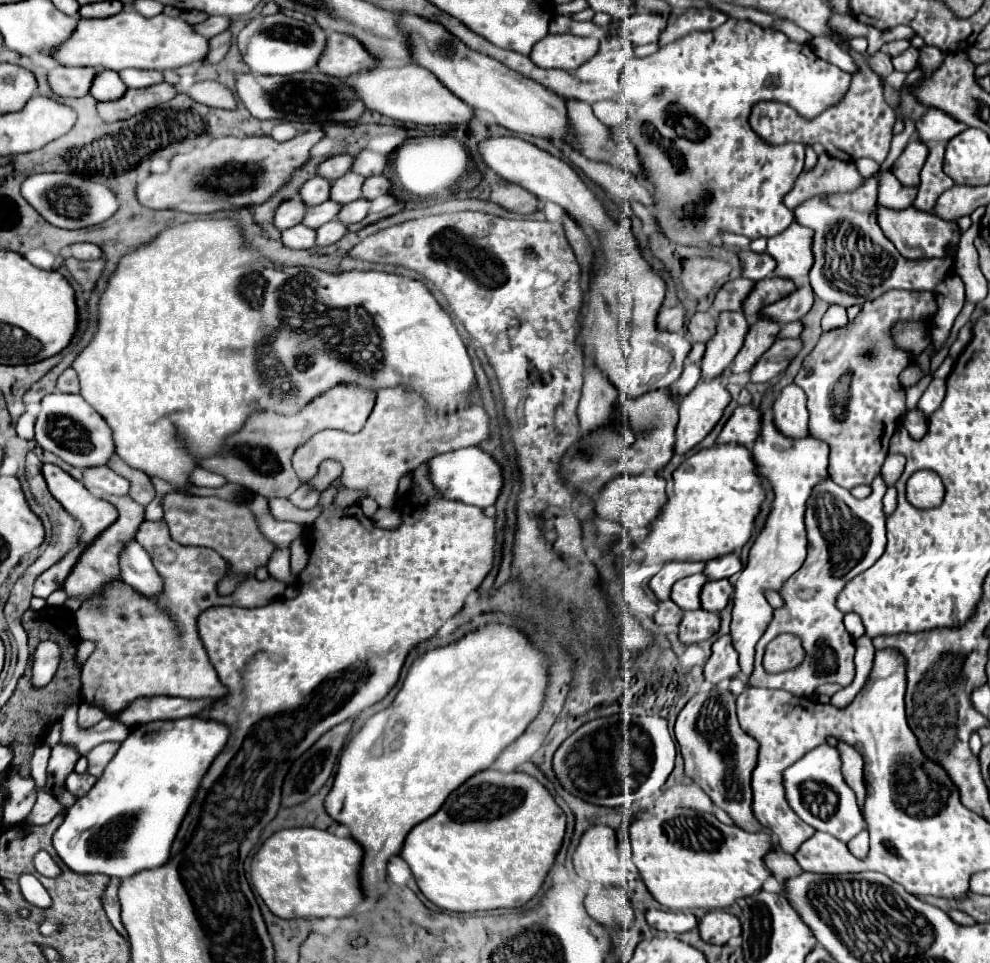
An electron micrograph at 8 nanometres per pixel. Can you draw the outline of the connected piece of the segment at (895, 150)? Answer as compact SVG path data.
M905 118L905 130L903 130L901 134L893 136L889 156L887 156L887 160L881 164L881 172L891 172L891 168L893 168L893 164L895 164L895 160L901 156L901 152L905 150L907 142L913 138L913 134L915 134L915 124L913 124L909 118Z

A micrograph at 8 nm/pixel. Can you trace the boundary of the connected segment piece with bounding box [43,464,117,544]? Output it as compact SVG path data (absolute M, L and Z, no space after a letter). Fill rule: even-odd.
M55 464L43 466L43 478L53 494L53 498L83 526L81 540L87 544L109 524L115 522L117 510L109 502L95 498L81 482L69 476Z

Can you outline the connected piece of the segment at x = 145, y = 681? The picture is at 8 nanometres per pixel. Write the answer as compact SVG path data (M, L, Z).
M165 520L143 522L135 539L152 557L157 574L163 578L163 592L155 598L145 598L125 582L115 580L105 584L75 612L77 628L85 628L85 638L97 644L97 650L85 660L81 672L83 698L93 704L79 706L79 726L83 728L101 722L107 716L105 712L125 710L137 698L227 696L227 688L217 678L199 638L199 614L213 606L263 606L281 598L287 588L287 584L275 578L267 578L265 582L247 578L235 594L219 596L215 586L225 576L227 562L215 550L173 542Z

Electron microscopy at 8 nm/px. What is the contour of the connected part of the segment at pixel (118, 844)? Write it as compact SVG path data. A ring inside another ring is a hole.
M187 716L179 720L155 720L131 728L125 742L107 764L103 776L89 794L79 798L69 810L63 824L53 834L53 848L69 870L75 874L105 874L109 878L131 878L137 872L163 866L169 858L175 834L195 800L195 790L207 766L227 744L229 730L221 722Z

